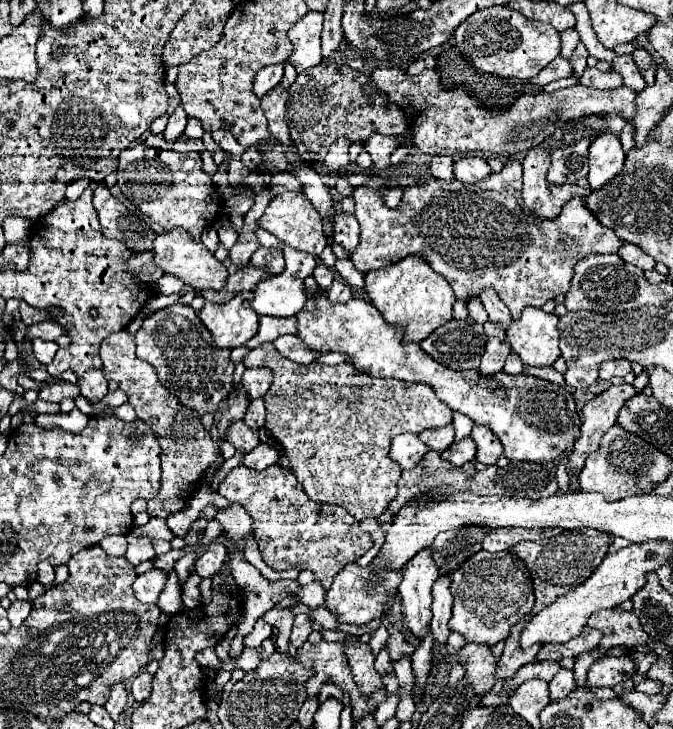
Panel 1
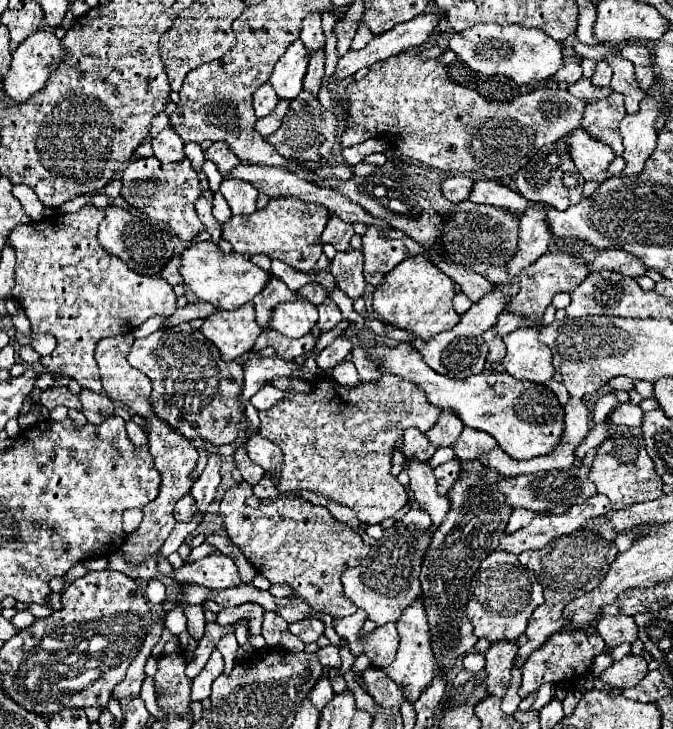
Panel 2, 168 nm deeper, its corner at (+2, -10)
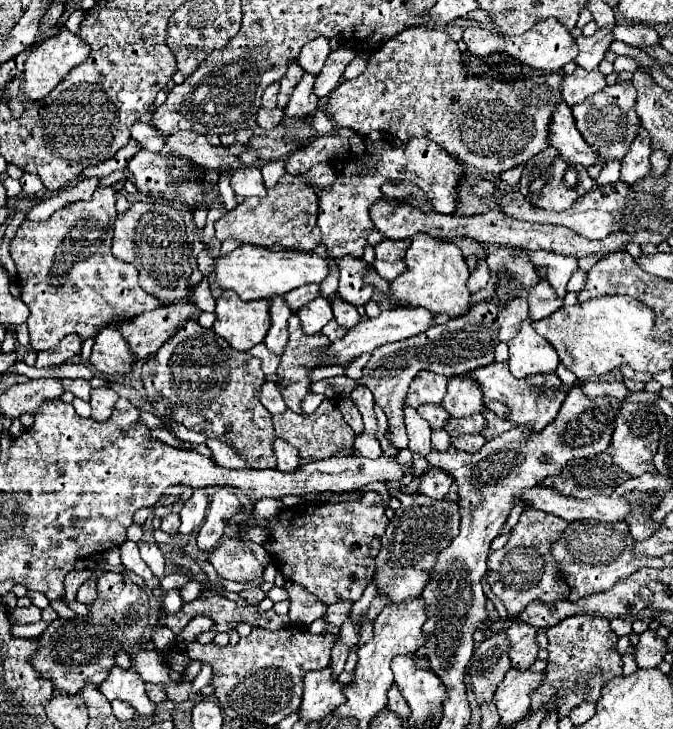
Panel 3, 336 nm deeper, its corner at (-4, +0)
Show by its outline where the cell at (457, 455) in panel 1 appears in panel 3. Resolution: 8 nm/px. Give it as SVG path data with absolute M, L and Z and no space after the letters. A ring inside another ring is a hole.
M430 466L428 472L422 476L422 484L420 484L418 492L424 494L424 496L430 496L430 498L438 498L438 500L442 500L442 498L450 492L452 482L454 482L452 476L450 476L444 468Z

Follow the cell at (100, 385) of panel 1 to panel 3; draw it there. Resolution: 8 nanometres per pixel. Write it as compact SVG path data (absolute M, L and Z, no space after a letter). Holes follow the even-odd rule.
M92 388L92 398L90 398L92 418L98 420L98 422L108 420L108 416L112 414L112 408L114 408L118 398L120 396L112 388Z

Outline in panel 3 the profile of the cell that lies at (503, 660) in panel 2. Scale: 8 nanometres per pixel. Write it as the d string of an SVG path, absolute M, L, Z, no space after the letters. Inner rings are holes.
M514 622L508 630L506 636L510 640L508 656L512 662L512 668L516 670L528 670L538 654L536 646L536 628L528 626L524 622Z

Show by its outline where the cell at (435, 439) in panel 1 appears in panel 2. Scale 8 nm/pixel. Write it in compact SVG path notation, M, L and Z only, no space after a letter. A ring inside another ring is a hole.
M442 410L438 422L426 432L426 436L432 444L444 448L444 446L452 446L458 440L462 428L464 426L462 426L460 418L454 418L454 414L450 414L450 410Z

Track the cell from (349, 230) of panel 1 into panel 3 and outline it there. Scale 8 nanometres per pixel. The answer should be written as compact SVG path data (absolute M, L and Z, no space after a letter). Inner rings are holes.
M354 256L340 258L338 266L340 266L338 294L354 306L364 306L372 298L372 292L374 292L374 286L364 280L366 272L370 272L368 268L372 266L366 260L354 258Z

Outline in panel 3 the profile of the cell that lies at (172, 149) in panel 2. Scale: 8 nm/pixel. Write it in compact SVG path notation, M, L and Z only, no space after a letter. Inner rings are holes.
M136 122L132 126L132 138L138 140L140 146L150 152L160 152L166 144L166 134L156 130L152 124L144 124L144 122Z

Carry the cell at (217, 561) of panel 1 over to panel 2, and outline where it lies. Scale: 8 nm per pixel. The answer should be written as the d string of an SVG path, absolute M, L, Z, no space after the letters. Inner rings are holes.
M212 554L202 560L196 560L192 564L186 564L180 570L174 570L169 564L168 558L157 555L158 571L169 576L174 582L192 582L212 588L212 590L224 590L242 584L240 574L232 558L224 554Z

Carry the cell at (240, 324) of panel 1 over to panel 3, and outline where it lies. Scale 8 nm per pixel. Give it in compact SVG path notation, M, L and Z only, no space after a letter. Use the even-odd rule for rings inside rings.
M222 292L216 300L214 332L236 350L250 350L260 344L270 328L268 300L244 302L236 292Z

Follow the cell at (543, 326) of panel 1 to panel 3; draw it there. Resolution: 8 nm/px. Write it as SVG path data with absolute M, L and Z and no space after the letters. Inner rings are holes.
M528 320L522 324L520 332L508 342L508 348L510 372L516 378L556 372L556 366L560 364L552 344L548 344L548 340L544 340Z

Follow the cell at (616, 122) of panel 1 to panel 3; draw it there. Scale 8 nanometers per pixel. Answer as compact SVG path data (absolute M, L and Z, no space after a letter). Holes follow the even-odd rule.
M616 82L614 86L606 86L602 92L596 92L596 96L590 96L582 104L572 106L580 134L584 134L586 142L600 154L602 162L622 160L624 154L628 154L628 148L636 138L636 130L640 126L640 120L634 112L634 102L636 88L632 82Z

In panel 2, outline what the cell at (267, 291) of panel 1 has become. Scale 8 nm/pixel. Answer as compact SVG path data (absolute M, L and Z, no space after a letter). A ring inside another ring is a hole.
M296 298L296 302L286 302L278 306L272 314L270 326L284 336L290 338L302 338L312 332L312 328L318 322L318 310L306 300Z

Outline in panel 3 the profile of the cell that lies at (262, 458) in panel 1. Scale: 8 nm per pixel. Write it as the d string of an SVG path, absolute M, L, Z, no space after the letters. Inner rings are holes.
M190 320L142 366L142 382L150 404L160 416L170 418L194 432L218 436L234 448L252 468L276 468L272 452L272 416L254 398L254 390L264 384L260 360L250 352L234 350L212 328L202 328Z

